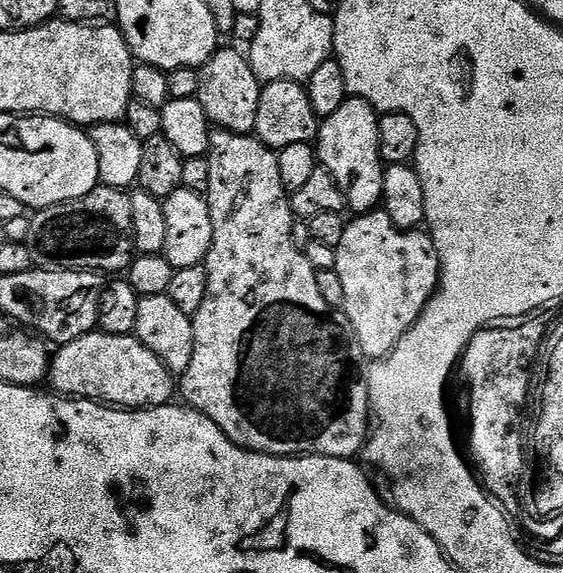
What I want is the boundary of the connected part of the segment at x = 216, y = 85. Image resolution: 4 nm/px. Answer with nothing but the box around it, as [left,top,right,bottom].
[196,49,262,134]

